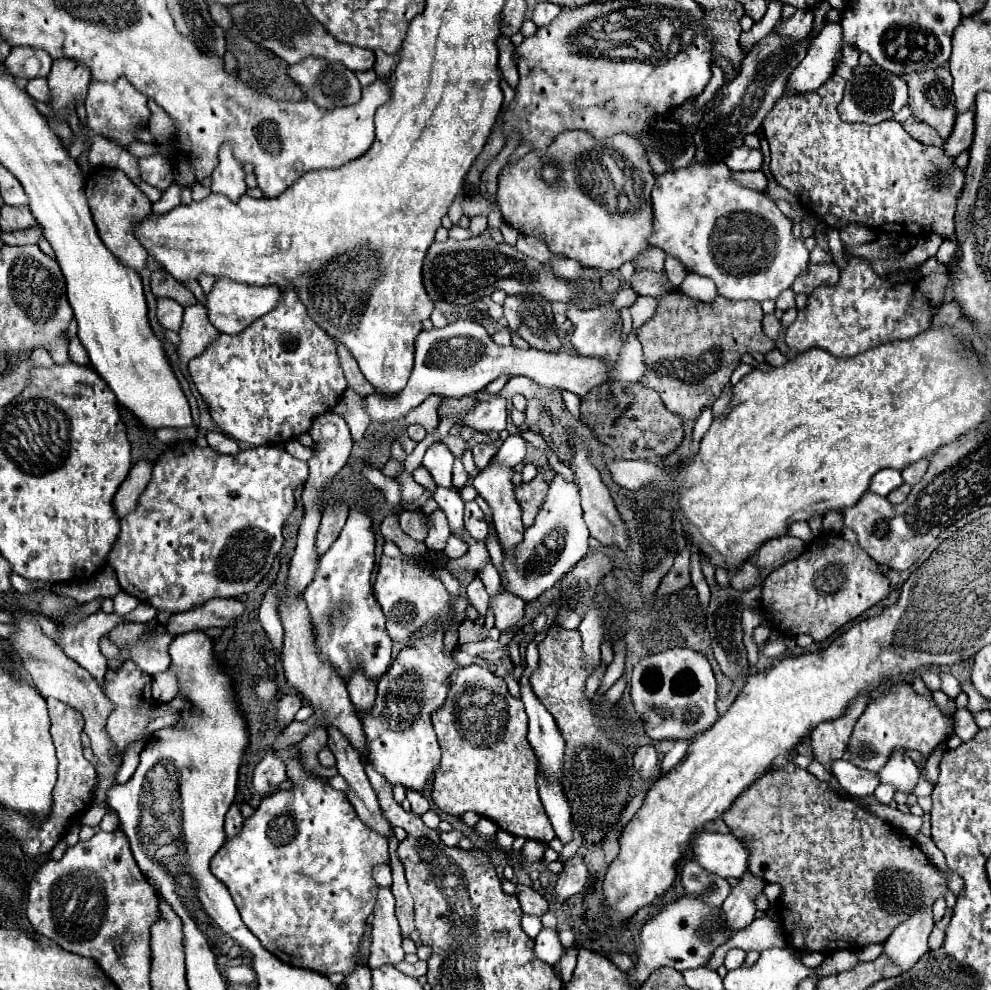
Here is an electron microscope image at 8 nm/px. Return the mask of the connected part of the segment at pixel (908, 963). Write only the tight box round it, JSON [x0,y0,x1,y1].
[882,908,932,972]

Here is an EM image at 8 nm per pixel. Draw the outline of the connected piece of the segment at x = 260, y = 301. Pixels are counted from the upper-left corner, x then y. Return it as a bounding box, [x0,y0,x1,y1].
[206,278,282,334]

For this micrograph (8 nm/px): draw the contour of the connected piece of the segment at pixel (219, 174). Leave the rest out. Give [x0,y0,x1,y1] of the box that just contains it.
[212,144,246,202]

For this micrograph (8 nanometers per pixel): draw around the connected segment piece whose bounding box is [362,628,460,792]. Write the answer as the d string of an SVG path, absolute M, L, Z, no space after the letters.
M436 628L426 636L416 636L404 646L388 672L378 680L378 696L372 712L362 716L362 726L368 740L368 760L390 782L408 790L422 792L434 778L440 764L440 746L432 728L432 712L446 702L450 674L460 668L454 652L444 648L444 632Z

